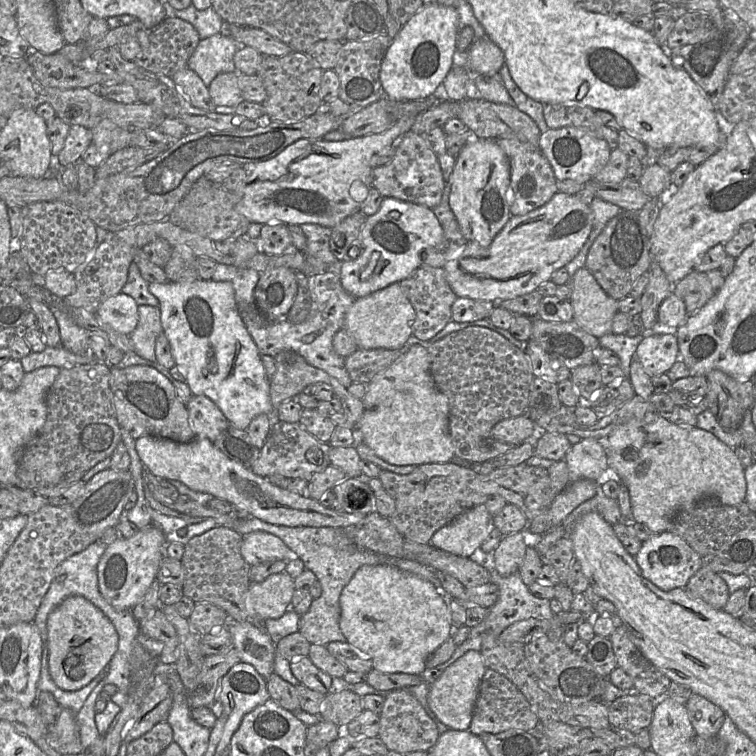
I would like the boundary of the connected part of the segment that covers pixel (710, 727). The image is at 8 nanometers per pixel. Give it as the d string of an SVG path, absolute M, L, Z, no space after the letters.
M693 693L686 703L690 721L698 736L717 736L725 720L725 711L701 695Z

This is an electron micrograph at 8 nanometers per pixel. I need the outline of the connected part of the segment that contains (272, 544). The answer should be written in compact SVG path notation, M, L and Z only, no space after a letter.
M263 531L243 536L241 555L251 566L273 560L290 560L294 557L292 550L279 537Z

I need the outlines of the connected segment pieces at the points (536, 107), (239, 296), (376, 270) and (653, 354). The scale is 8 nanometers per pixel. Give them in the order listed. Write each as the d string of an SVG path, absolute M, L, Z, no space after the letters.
M504 64L498 71L503 85L513 100L514 106L521 112L527 114L539 127L541 133L547 131L547 126L543 115L543 103L527 96L514 82L508 67Z
M217 264L212 279L217 282L229 281L232 283L235 292L235 301L242 321L247 329L254 330L266 325L257 325L253 322L246 322L243 312L248 305L255 301L255 287L259 281L260 273L251 269L239 269L237 267Z
M384 197L380 209L374 215L367 216L364 222L358 256L342 262L339 273L342 287L357 299L390 284L400 283L422 266L423 254L438 245L442 238L443 228L433 209Z
M651 334L642 339L635 351L635 359L640 361L650 376L666 374L679 356L676 334Z

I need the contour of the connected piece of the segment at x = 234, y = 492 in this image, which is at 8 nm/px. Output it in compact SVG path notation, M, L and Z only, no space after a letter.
M143 436L135 440L135 449L145 467L158 478L177 480L194 491L212 494L247 511L253 517L271 524L288 527L349 527L361 525L366 516L329 509L306 494L299 495L280 488L272 484L269 478L258 476L251 469L228 458L215 446L214 442L207 438L195 438L188 443L179 443L161 437Z

